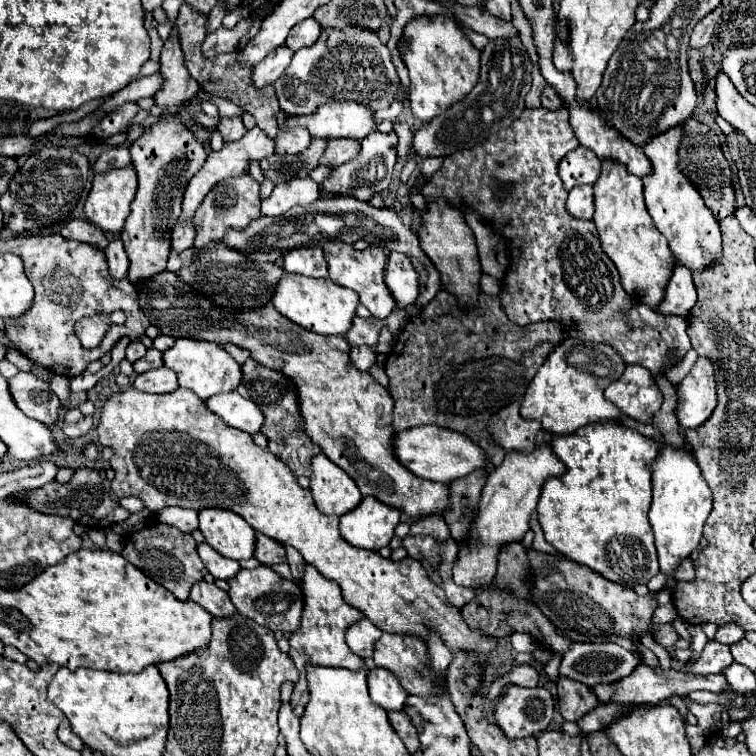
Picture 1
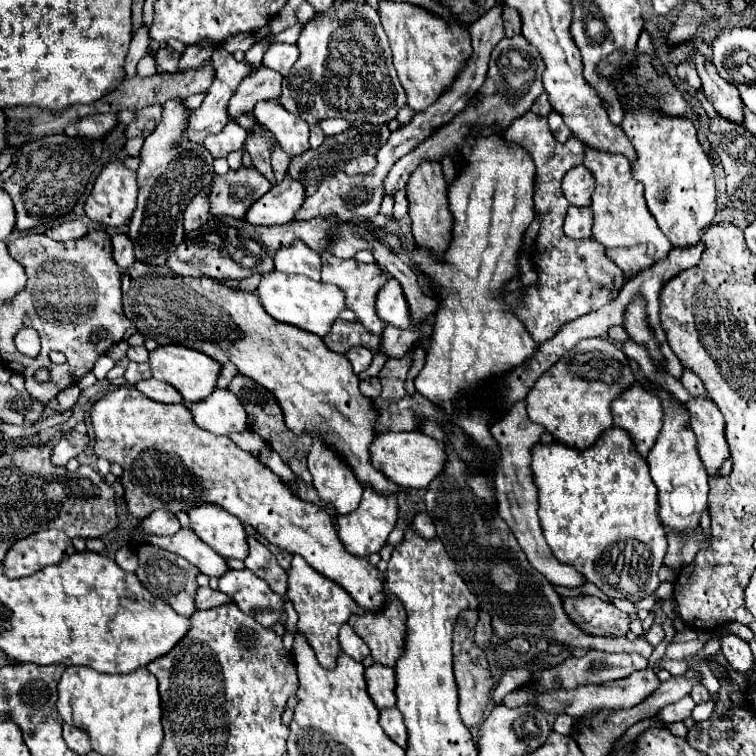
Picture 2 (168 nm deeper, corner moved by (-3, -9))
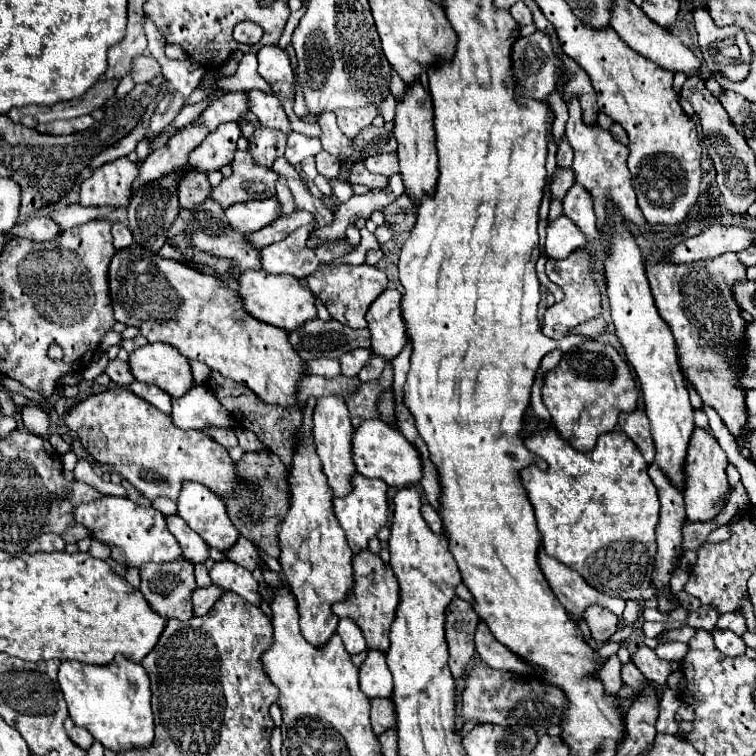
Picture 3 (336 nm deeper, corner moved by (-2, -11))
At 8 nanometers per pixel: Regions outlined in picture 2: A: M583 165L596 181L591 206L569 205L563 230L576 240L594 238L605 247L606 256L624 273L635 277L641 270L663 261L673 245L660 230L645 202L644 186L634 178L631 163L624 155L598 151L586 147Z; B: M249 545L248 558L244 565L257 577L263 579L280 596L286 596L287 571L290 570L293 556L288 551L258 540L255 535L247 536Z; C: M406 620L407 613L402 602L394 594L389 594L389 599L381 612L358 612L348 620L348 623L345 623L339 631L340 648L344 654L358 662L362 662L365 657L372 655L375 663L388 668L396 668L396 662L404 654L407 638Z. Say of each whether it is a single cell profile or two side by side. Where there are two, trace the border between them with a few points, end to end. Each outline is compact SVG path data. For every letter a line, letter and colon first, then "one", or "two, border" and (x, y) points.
A: two, border (591, 206), (592, 222), (592, 237)
B: two, border (267, 544), (267, 549), (286, 571)
C: two, border (348, 623), (369, 649), (370, 654)

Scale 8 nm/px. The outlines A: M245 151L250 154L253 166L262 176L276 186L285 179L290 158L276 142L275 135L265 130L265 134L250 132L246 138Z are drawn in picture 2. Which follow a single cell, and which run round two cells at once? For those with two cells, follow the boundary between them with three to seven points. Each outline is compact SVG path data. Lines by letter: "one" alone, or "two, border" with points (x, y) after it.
A: two, border (275, 142), (270, 145), (270, 163), (274, 178), (277, 181)

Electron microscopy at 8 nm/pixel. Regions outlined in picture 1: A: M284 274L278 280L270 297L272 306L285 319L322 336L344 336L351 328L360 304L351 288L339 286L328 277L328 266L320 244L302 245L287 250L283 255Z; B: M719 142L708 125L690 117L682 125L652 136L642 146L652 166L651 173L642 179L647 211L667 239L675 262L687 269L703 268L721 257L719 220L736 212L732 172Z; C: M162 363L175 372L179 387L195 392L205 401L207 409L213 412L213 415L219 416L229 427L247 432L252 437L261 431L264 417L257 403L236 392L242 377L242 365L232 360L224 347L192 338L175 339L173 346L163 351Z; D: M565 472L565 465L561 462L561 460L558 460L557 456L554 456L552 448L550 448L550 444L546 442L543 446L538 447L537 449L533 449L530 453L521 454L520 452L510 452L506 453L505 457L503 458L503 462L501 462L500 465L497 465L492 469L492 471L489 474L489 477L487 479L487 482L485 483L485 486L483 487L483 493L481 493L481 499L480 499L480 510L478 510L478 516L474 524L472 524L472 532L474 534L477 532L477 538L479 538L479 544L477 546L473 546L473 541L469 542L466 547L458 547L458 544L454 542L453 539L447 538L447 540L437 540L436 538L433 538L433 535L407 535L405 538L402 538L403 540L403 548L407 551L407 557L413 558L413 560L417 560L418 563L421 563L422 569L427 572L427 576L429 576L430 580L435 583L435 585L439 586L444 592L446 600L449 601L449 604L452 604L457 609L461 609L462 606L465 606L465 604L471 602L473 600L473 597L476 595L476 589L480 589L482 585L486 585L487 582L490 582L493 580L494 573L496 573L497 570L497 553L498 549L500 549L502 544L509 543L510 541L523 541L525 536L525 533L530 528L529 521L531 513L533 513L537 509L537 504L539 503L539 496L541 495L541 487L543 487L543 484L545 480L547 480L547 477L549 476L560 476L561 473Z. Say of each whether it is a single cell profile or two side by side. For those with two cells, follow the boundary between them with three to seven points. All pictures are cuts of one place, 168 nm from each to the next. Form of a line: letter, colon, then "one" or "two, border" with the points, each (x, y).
A: two, border (284, 272), (301, 273), (312, 277), (327, 277)
B: two, border (682, 125), (683, 136), (677, 151), (678, 166), (696, 188), (704, 203), (718, 221)
C: two, border (235, 391), (216, 393), (203, 400)
D: two, border (460, 547), (453, 564), (453, 580), (474, 590)

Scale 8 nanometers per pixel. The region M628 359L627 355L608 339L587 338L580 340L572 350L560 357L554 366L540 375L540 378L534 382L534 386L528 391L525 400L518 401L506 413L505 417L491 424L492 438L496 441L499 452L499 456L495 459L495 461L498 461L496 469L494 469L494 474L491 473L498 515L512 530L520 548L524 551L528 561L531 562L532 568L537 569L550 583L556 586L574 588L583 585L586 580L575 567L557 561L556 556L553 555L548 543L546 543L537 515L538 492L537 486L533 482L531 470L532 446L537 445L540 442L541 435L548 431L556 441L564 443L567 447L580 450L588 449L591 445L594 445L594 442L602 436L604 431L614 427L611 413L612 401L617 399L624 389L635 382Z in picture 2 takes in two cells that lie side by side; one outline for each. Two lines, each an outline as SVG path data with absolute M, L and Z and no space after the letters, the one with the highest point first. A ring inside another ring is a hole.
M587 338L578 341L576 346L560 357L554 366L544 371L528 391L527 397L525 397L528 418L533 423L543 425L559 443L564 443L567 447L574 449L588 449L594 445L604 431L615 426L611 413L612 401L635 382L628 359L627 355L608 339Z
M525 400L518 401L506 413L505 417L499 421L493 422L490 428L492 438L498 445L499 456L496 457L496 469L491 473L495 488L495 506L498 515L508 524L514 537L518 540L520 548L525 553L532 568L542 573L550 583L561 585L561 587L579 587L586 580L582 573L579 573L575 567L560 563L553 555L546 538L544 538L540 520L537 515L538 492L535 482L533 482L532 464L532 446L540 442L541 435L546 431L543 425L533 423L528 418Z

